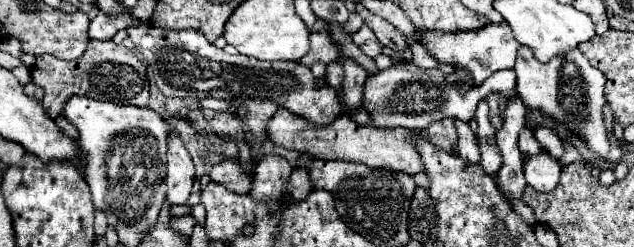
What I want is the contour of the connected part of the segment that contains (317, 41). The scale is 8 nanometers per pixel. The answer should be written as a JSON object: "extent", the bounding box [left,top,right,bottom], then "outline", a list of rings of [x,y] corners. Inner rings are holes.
{"extent":[301,30,339,66],"outline":[[[325,30],[321,32],[313,32],[311,34],[311,50],[301,58],[301,62],[305,66],[313,66],[315,62],[333,62],[339,58],[339,48],[333,42],[333,38],[329,38],[329,34]]]}

